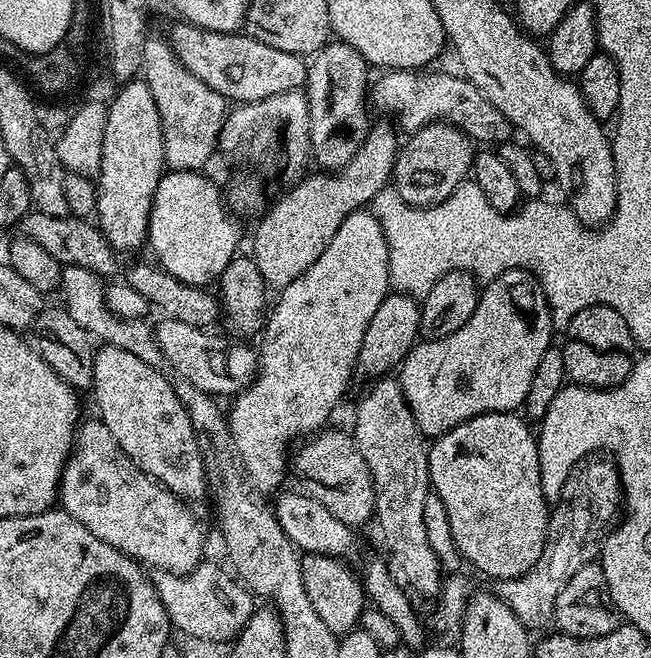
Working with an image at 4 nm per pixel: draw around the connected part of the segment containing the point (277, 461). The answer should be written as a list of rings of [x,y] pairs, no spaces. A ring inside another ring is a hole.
[[[368,210],[351,212],[318,262],[279,289],[264,322],[264,341],[258,344],[256,377],[226,412],[253,493],[275,493],[289,471],[293,445],[327,425],[357,371],[366,326],[389,292],[386,238]]]

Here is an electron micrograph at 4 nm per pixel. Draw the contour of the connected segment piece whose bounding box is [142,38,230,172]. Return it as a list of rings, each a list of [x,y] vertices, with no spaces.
[[[149,38],[144,51],[142,69],[144,85],[154,94],[164,139],[164,158],[169,169],[177,172],[198,172],[207,169],[208,159],[217,155],[220,131],[230,108],[218,90],[210,90],[206,82],[194,78],[174,54],[167,39]]]

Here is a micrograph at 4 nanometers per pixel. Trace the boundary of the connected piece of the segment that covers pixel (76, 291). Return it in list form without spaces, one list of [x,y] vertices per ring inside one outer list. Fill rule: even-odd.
[[[67,266],[60,273],[59,291],[64,292],[62,306],[86,330],[88,335],[104,344],[118,346],[118,350],[126,350],[134,354],[134,358],[142,358],[142,362],[156,366],[161,363],[160,351],[156,342],[153,325],[147,319],[124,319],[116,316],[104,303],[105,281],[96,273],[82,266]]]

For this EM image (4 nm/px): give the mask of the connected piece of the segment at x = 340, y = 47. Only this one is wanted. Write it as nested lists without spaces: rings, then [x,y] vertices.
[[[329,42],[311,57],[308,66],[306,95],[308,98],[308,143],[311,155],[321,169],[337,172],[354,158],[368,136],[370,119],[370,65],[354,46]]]

